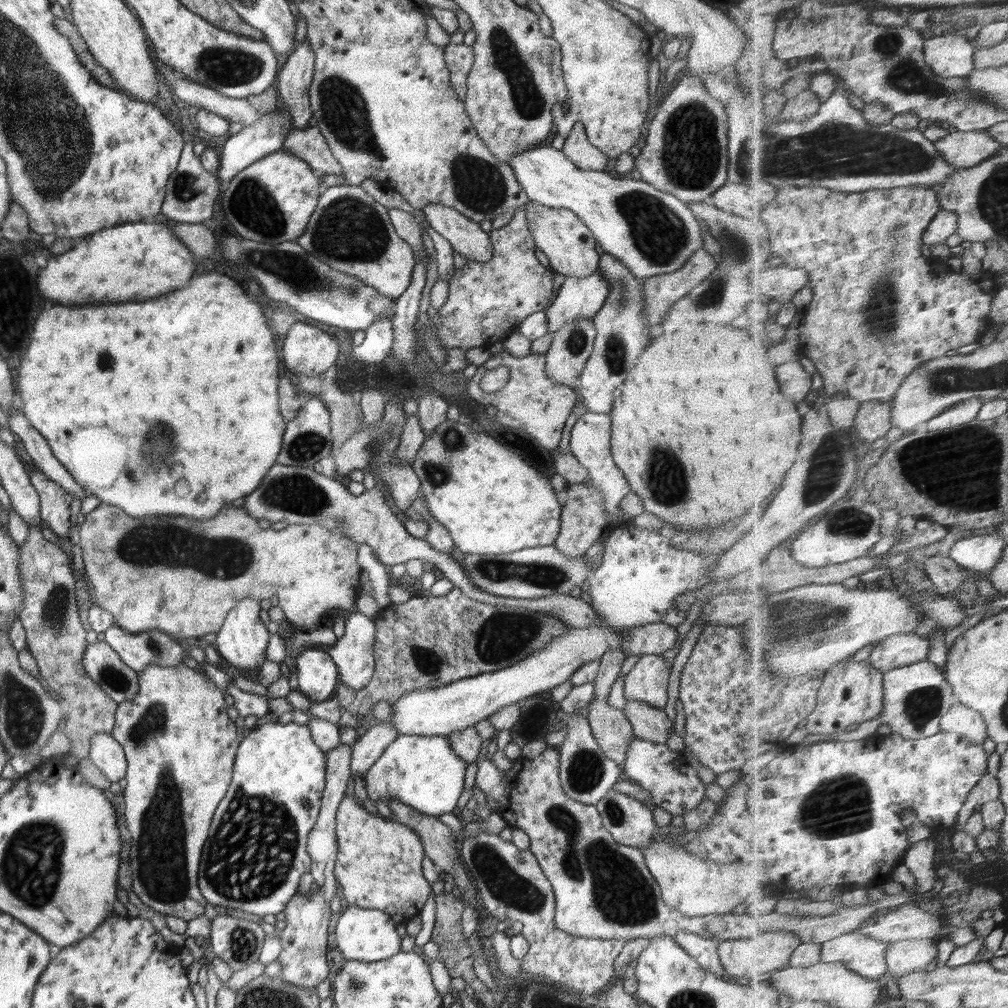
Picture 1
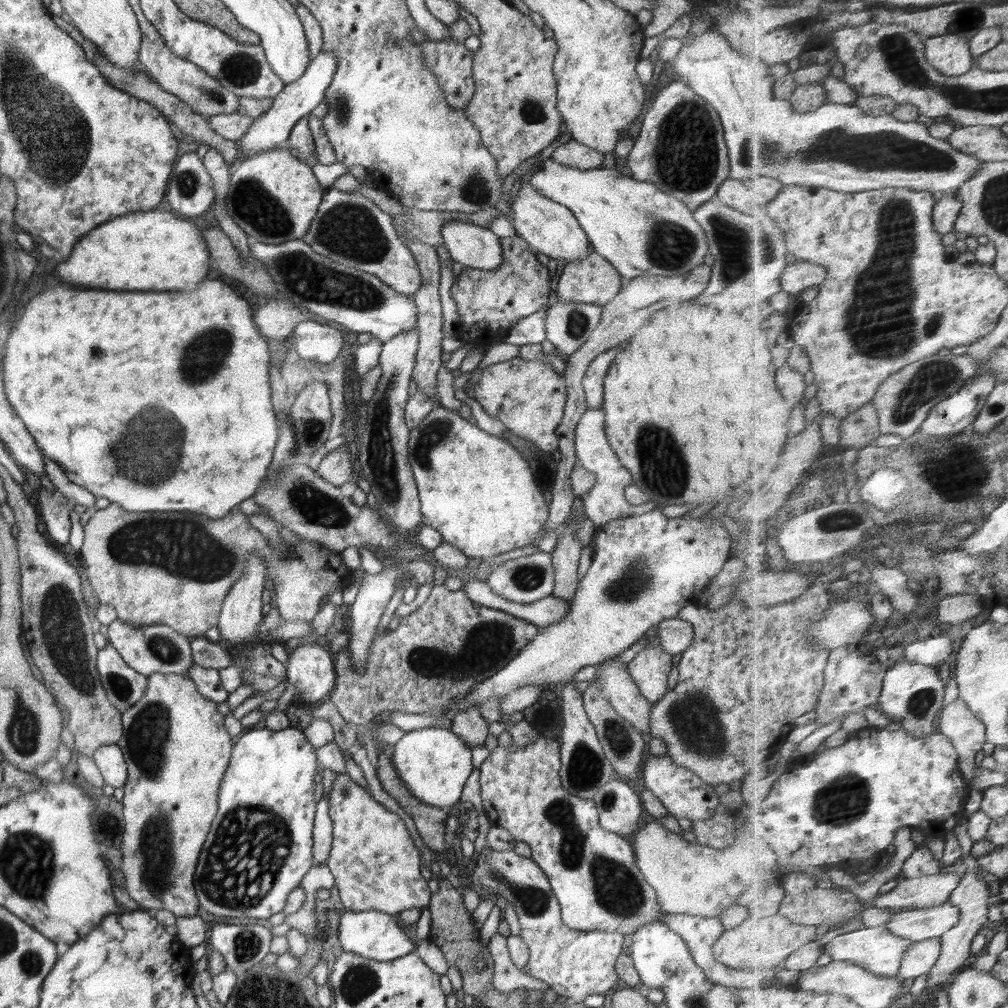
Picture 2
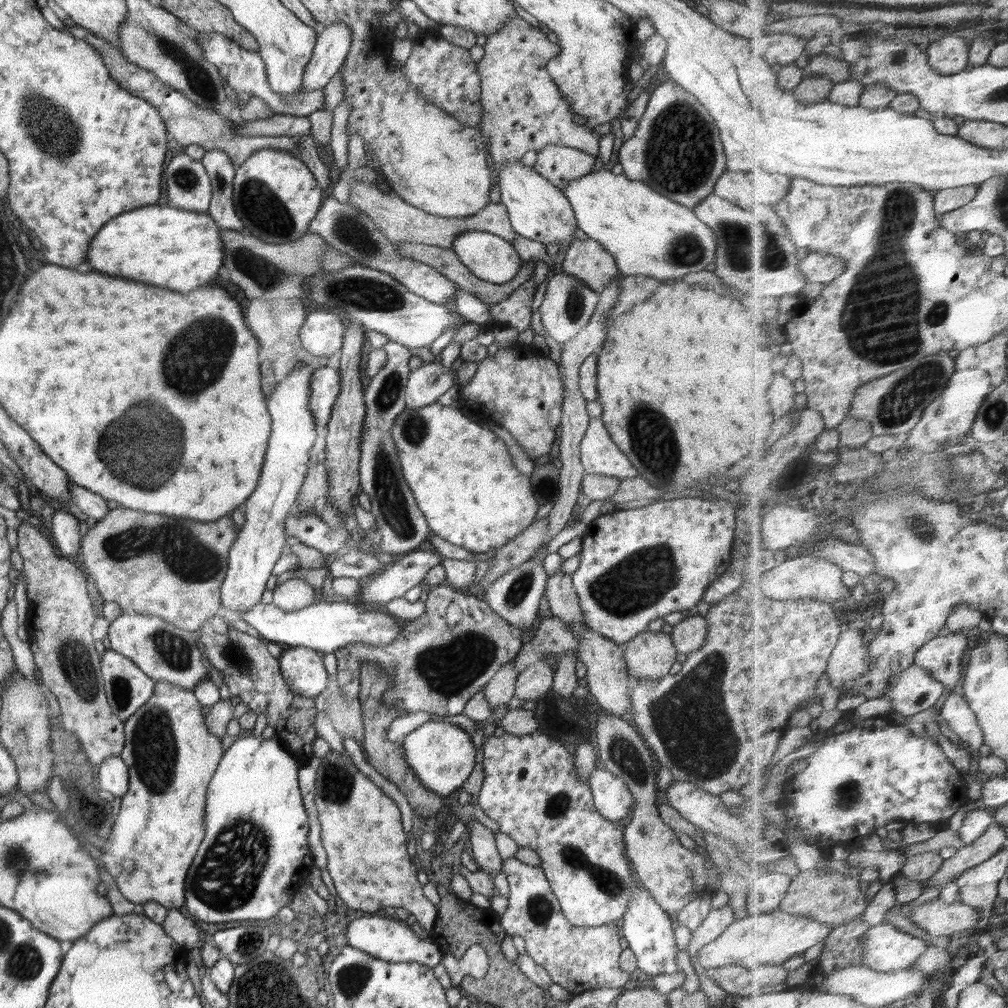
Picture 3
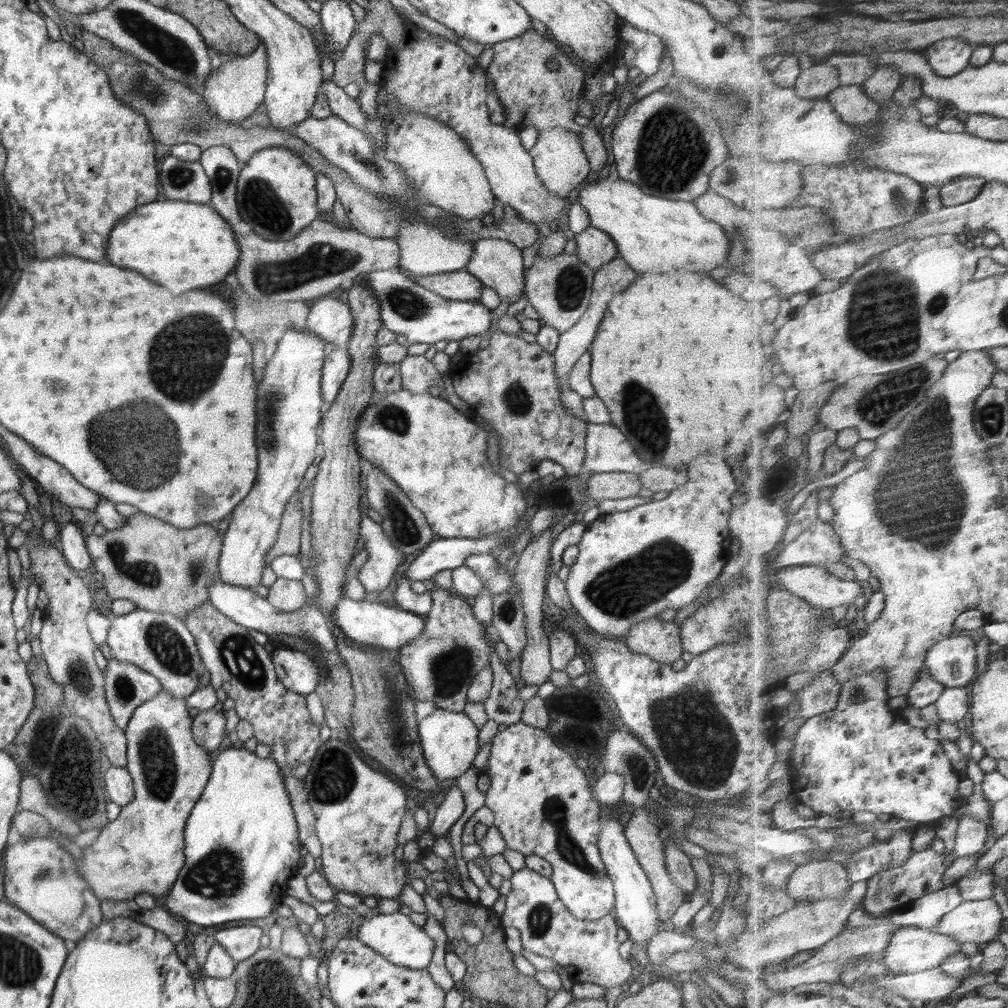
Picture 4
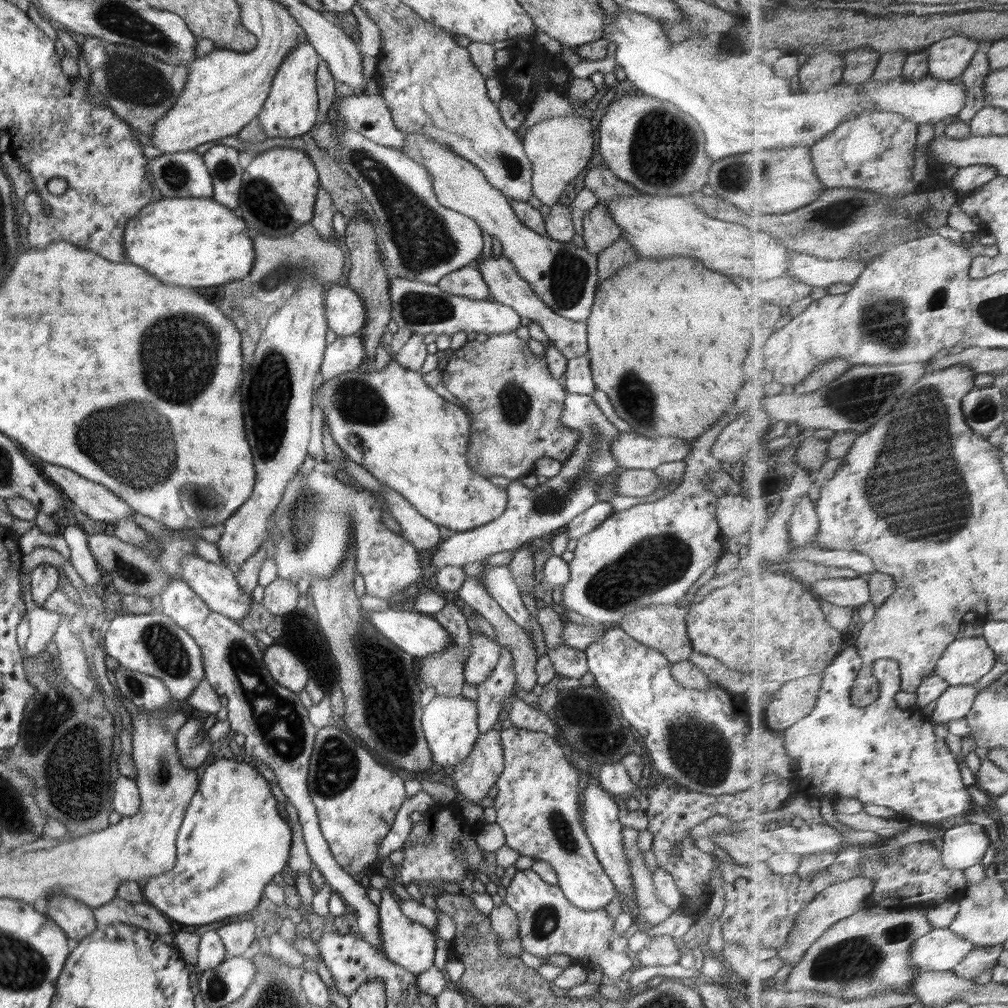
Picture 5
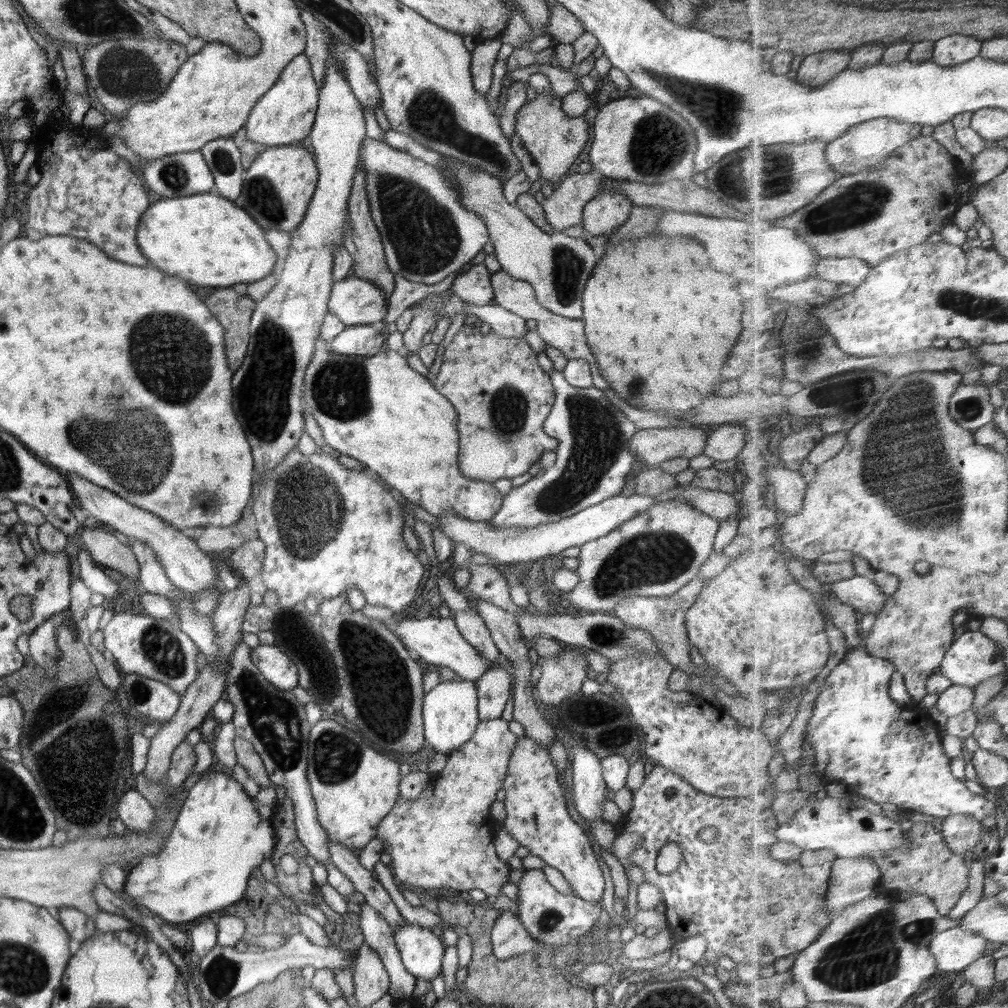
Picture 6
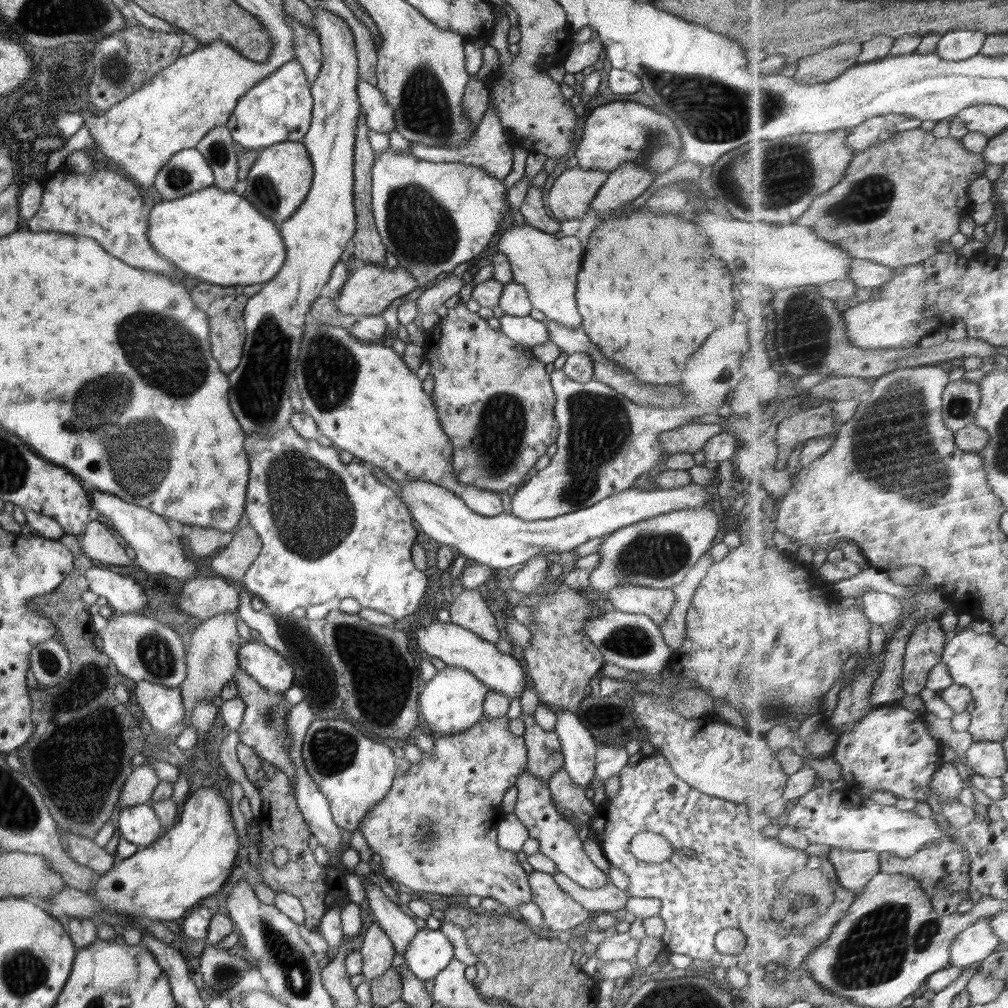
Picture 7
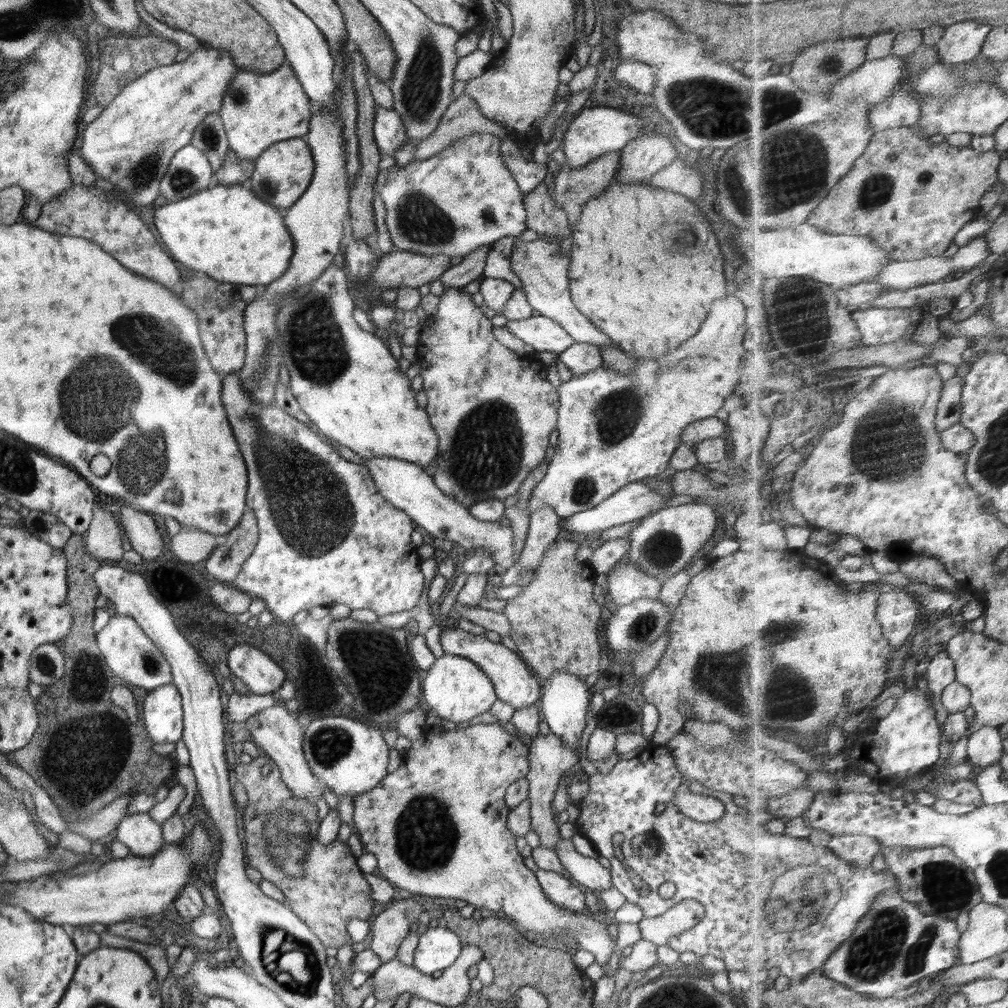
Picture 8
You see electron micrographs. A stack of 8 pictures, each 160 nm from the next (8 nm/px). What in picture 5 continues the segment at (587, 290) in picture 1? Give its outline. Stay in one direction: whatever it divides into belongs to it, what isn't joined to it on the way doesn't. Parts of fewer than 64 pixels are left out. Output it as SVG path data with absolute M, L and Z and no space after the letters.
M598 202L586 213L583 224L586 251L594 256L614 244L622 234L622 229L610 217L610 211L604 202Z

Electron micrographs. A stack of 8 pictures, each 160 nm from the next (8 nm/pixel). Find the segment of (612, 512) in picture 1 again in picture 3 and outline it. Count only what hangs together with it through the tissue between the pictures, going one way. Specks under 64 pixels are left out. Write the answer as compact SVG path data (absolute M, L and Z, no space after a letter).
M589 417L588 426L580 447L580 464L585 474L634 478L638 471L628 457L617 447L600 418Z

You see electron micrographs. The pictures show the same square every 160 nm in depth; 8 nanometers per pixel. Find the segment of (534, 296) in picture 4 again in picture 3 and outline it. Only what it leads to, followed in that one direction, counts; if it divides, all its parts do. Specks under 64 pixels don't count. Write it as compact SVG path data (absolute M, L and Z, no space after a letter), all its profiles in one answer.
M554 272L545 289L544 300L539 307L542 326L550 338L561 345L566 344L588 325L598 304L599 292L588 288L581 280L564 272Z

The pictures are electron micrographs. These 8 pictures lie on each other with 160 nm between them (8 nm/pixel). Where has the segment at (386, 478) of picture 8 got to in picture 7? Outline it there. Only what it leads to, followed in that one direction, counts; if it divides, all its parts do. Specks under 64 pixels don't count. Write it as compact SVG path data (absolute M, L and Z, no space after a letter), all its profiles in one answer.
M413 480L412 482L398 482L402 489L402 500L411 512L411 516L420 524L422 532L428 538L428 542L449 546L454 549L457 554L465 556L470 560L475 560L478 564L493 567L494 569L510 568L516 564L524 564L529 558L534 558L537 554L543 552L568 552L575 550L580 544L588 542L593 538L605 537L611 532L658 516L666 514L674 510L705 508L706 504L710 504L712 500L717 500L712 491L707 490L702 485L692 483L677 489L660 489L653 491L642 491L634 487L628 490L620 491L618 494L603 498L594 506L583 508L582 510L572 511L568 514L555 516L543 521L526 521L515 517L511 513L500 513L495 517L486 517L484 515L472 512L465 505L465 502L458 498L451 490L436 486L431 482L422 482L421 480Z

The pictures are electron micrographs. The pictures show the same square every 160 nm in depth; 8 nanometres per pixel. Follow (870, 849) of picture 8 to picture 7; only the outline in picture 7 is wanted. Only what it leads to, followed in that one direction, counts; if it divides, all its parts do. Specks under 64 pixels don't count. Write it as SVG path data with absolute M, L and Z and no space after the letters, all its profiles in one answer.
M833 847L829 860L834 864L839 884L862 894L875 876L881 873L881 853L875 850L856 852Z

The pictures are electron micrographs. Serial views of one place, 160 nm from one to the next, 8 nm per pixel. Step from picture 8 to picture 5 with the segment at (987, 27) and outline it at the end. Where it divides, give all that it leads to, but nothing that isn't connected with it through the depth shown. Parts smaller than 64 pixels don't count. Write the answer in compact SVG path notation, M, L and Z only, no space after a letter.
M953 36L929 47L931 74L942 80L961 78L984 45L967 36Z

